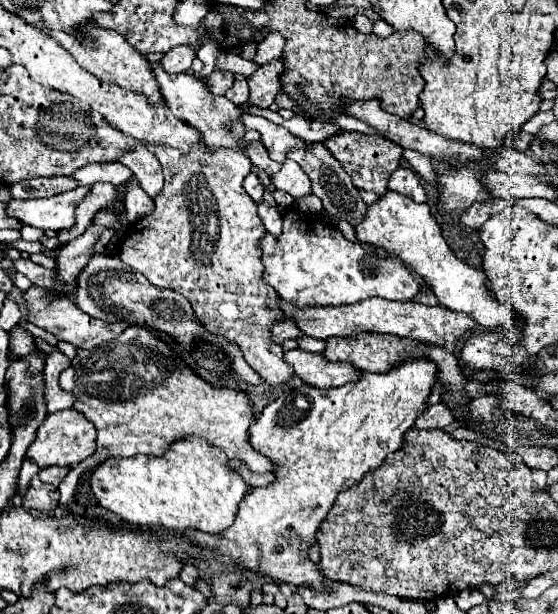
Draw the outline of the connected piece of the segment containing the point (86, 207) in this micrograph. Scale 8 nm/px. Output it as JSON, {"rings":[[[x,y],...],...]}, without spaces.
{"rings":[[[97,183],[93,186],[93,190],[85,196],[85,200],[79,204],[79,210],[77,210],[77,224],[69,230],[61,230],[57,232],[61,244],[67,244],[71,242],[73,238],[77,238],[79,234],[85,232],[85,228],[91,224],[91,218],[95,216],[97,210],[101,208],[107,208],[113,204],[113,200],[117,197],[116,187],[112,184]]]}

